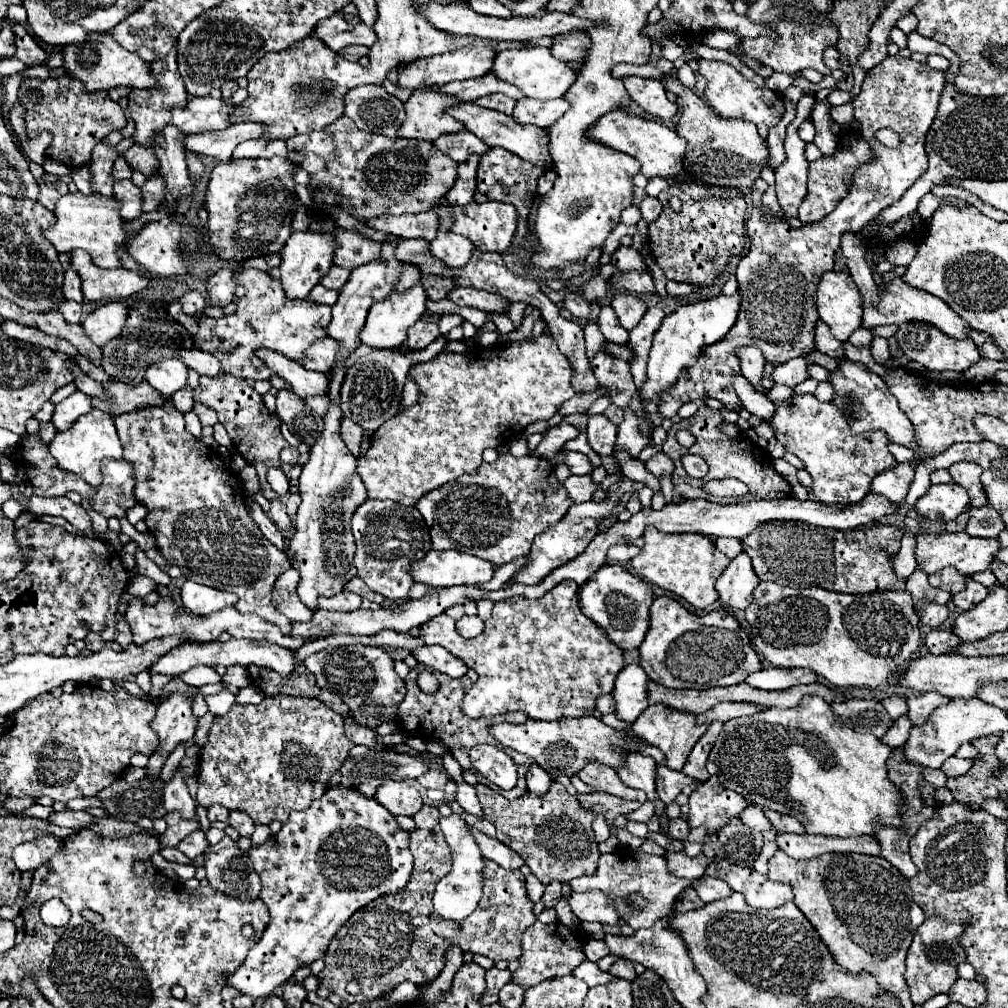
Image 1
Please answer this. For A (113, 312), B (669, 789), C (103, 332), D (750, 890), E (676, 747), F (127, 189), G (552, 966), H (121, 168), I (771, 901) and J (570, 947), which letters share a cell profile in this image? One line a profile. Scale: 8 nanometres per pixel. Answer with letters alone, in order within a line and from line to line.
A C
B
D I
E
F
G J
H

